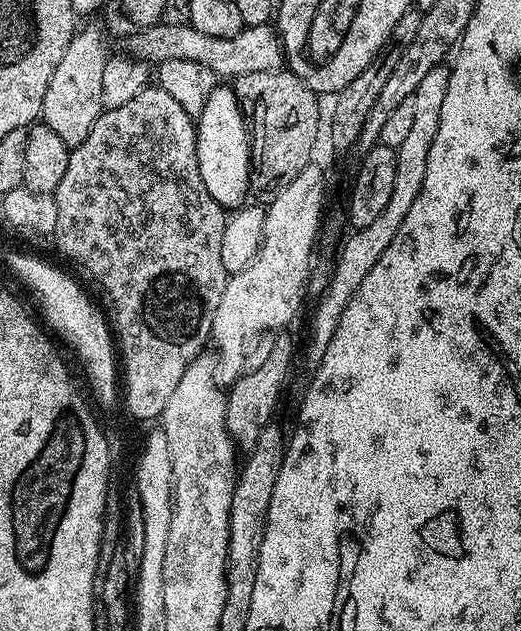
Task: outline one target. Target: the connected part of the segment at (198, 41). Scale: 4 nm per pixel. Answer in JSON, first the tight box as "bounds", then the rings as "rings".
{"bounds":[127,20,283,80],"rings":[[[162,20],[153,26],[134,29],[129,38],[127,53],[130,58],[137,58],[146,64],[178,62],[191,60],[195,64],[203,64],[203,68],[211,68],[221,80],[235,80],[239,76],[247,76],[247,72],[267,72],[280,70],[283,66],[281,40],[272,25],[246,26],[235,36],[207,36],[193,26]]]}

